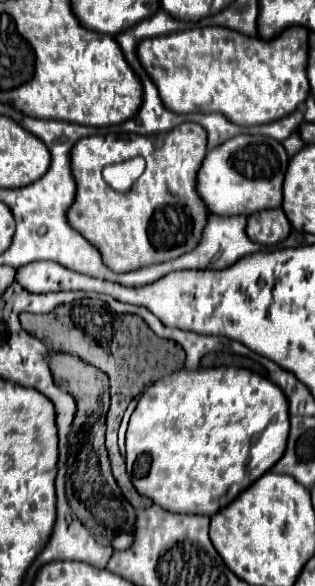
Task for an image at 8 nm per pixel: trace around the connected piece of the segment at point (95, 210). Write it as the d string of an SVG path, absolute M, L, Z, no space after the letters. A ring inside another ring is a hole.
M182 122L180 126L168 132L150 134L150 136L108 134L108 136L80 138L78 144L74 144L74 148L70 150L70 168L72 168L72 178L76 182L76 196L66 212L68 224L76 232L80 232L88 242L92 242L94 248L98 248L102 262L112 272L132 272L142 266L174 260L196 248L208 218L208 210L200 200L200 196L196 194L196 174L204 156L206 156L206 130L194 122ZM136 156L142 156L146 160L144 174L138 178L138 182L130 192L122 194L112 190L102 180L102 168L106 164L124 162Z

